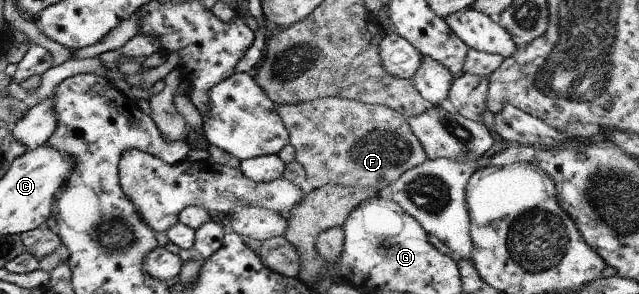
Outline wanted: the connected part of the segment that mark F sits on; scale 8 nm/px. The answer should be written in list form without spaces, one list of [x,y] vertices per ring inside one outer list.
[[[324,96],[298,104],[274,104],[274,110],[287,132],[289,145],[294,149],[295,161],[304,169],[305,186],[311,190],[333,183],[347,187],[375,188],[378,191],[392,184],[409,168],[418,166],[427,159],[405,116],[386,106],[338,96]]]

